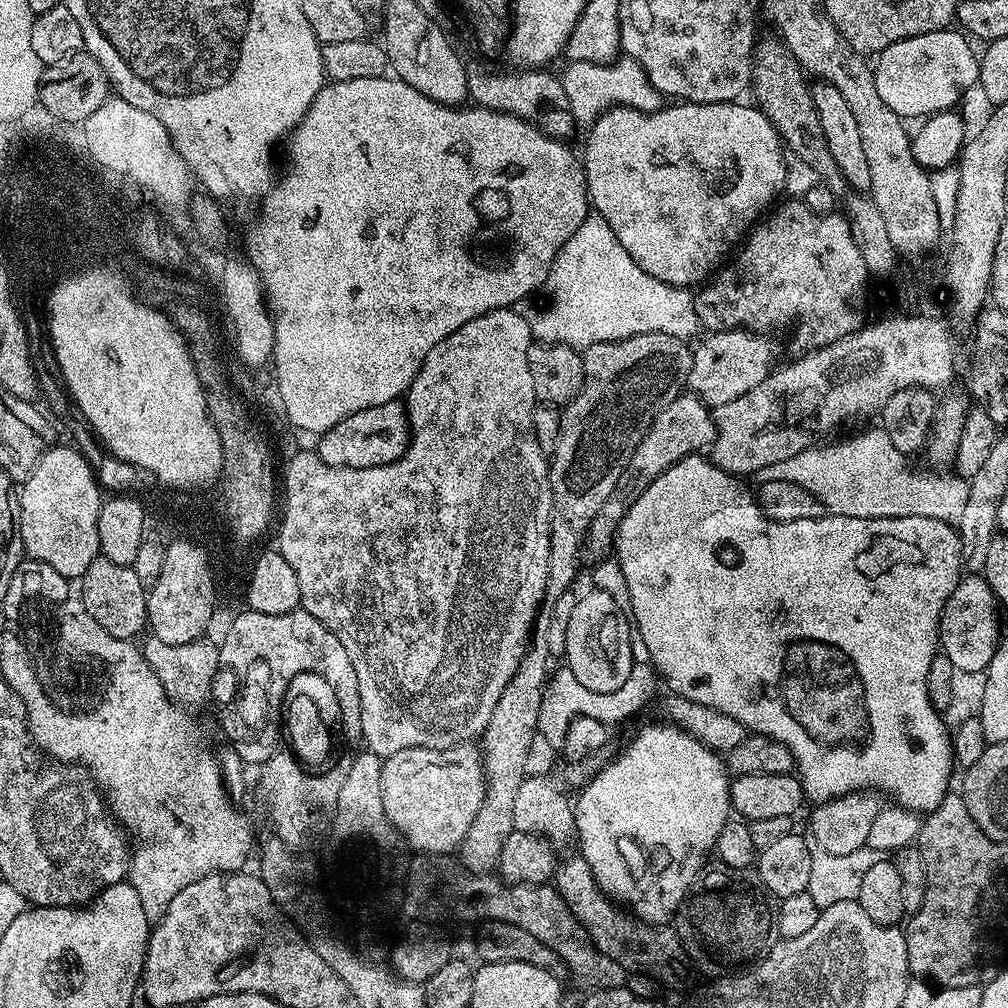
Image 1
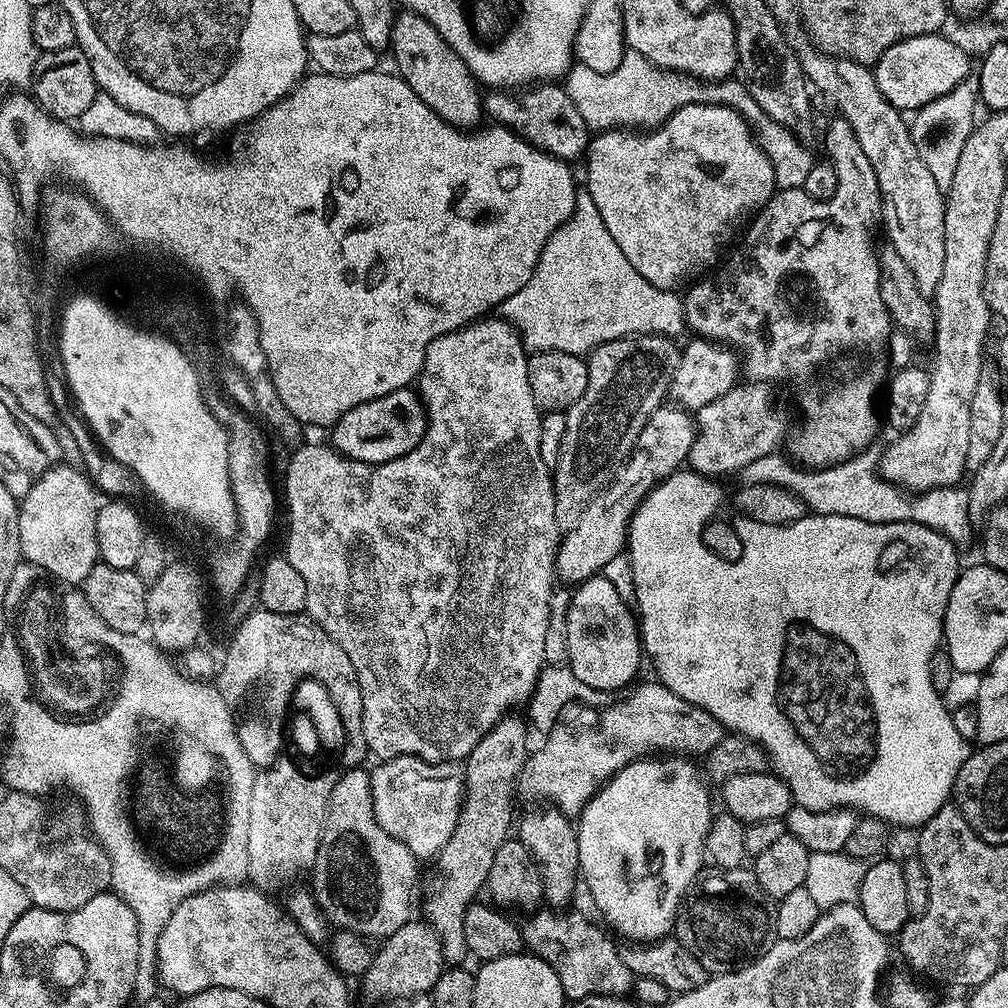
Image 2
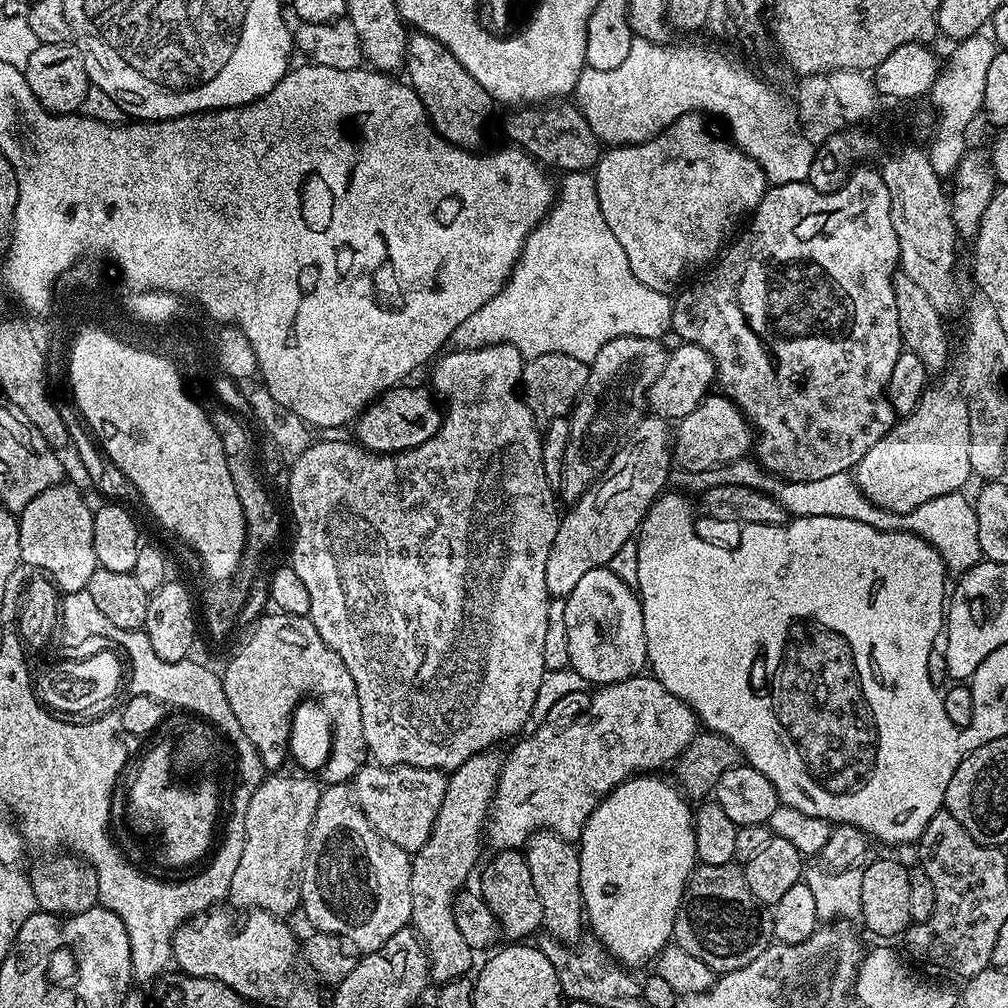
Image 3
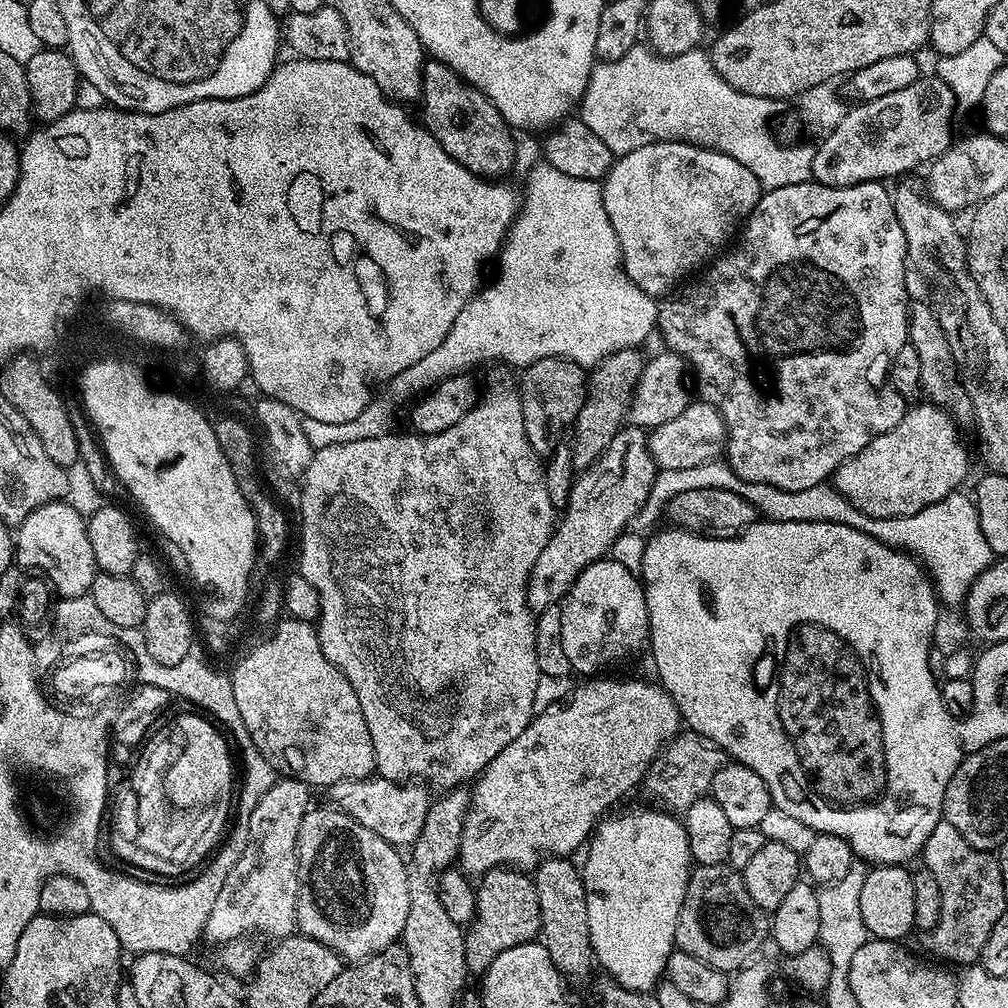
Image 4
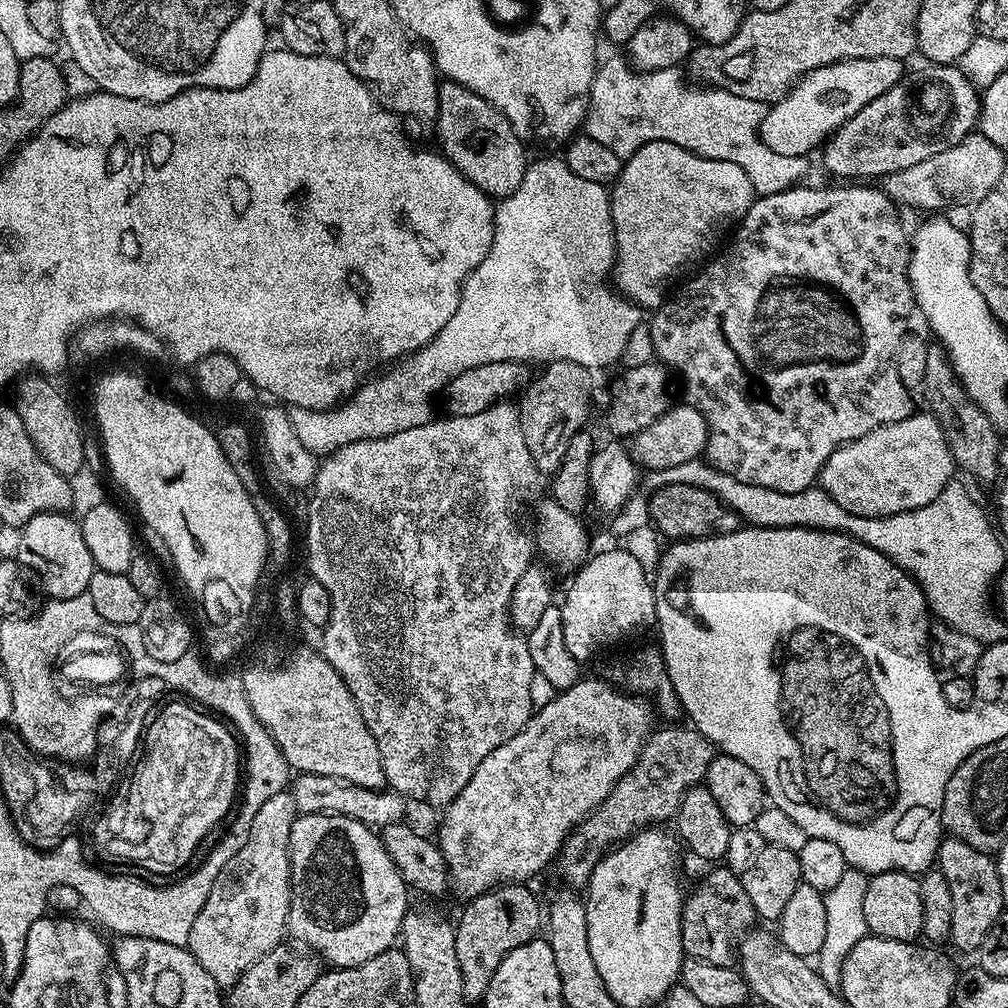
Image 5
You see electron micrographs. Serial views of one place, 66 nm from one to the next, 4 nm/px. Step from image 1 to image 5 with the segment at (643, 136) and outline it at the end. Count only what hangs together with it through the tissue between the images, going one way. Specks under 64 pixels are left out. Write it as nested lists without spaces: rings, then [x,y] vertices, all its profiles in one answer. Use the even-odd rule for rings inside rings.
[[[659,140],[642,146],[624,160],[620,177],[611,185],[610,199],[612,225],[616,231],[615,287],[637,308],[652,310],[664,303],[664,283],[675,272],[682,271],[687,264],[699,265],[709,255],[707,252],[719,242],[720,235],[727,228],[732,230],[739,225],[741,218],[750,210],[754,193],[742,166],[702,158],[682,146],[674,146],[674,142]]]

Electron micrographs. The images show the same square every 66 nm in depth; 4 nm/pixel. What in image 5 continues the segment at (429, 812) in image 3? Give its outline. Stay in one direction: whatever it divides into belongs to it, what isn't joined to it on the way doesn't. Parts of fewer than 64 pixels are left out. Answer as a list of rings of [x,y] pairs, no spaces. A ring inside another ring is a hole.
[[[301,772],[291,781],[290,791],[296,803],[297,813],[300,814],[323,812],[326,816],[345,816],[367,824],[373,830],[383,830],[386,825],[399,824],[405,819],[404,804],[406,805],[406,800],[400,793],[379,788],[367,788],[366,786],[354,786],[354,782],[346,782],[342,778],[330,778],[313,772]]]

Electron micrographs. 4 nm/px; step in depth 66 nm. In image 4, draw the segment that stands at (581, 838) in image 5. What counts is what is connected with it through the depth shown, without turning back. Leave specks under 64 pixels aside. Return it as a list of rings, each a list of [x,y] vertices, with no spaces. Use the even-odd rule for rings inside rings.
[[[684,730],[668,741],[652,759],[652,764],[644,775],[642,788],[648,791],[649,798],[656,803],[653,805],[666,812],[682,814],[690,810],[694,802],[711,793],[714,774],[722,770],[724,763],[726,757],[718,742],[706,738],[700,732]]]

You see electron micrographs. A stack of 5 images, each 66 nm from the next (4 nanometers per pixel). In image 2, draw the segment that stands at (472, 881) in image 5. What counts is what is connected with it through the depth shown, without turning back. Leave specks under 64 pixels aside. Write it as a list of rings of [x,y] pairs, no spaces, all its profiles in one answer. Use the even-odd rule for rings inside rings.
[[[637,683],[625,700],[609,703],[599,713],[604,718],[600,732],[580,736],[580,740],[572,740],[572,744],[568,744],[564,736],[546,736],[544,748],[537,752],[535,749],[524,761],[518,777],[519,791],[533,796],[536,799],[533,801],[550,802],[551,807],[576,818],[598,789],[627,764],[653,754],[707,754],[722,742],[726,729],[714,714],[686,702],[686,698],[678,698],[678,694],[664,684],[651,683]]]

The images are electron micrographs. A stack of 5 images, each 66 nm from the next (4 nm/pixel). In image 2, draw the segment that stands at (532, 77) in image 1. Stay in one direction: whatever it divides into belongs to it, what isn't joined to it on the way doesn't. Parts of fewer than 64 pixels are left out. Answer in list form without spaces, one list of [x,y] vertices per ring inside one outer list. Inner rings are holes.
[[[540,82],[535,86],[525,87],[521,92],[492,90],[483,97],[483,102],[484,116],[492,119],[489,121],[493,125],[516,132],[523,140],[529,140],[535,148],[540,148],[559,160],[573,162],[579,156],[581,159],[588,151],[590,130],[586,122],[582,122],[582,114],[578,114],[574,102],[570,102],[567,87],[559,83]]]

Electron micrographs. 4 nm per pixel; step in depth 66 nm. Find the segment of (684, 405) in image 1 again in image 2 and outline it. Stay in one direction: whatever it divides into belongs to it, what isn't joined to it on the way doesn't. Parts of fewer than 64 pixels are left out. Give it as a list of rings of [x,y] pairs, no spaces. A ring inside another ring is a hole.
[[[662,406],[654,410],[654,414],[650,414],[650,422],[642,426],[642,434],[632,447],[632,453],[628,455],[627,460],[620,465],[608,485],[592,499],[590,506],[586,506],[582,518],[578,518],[578,522],[563,533],[560,549],[556,551],[556,575],[561,585],[575,586],[592,576],[601,575],[607,562],[613,561],[625,551],[628,543],[628,524],[632,521],[632,515],[638,510],[640,503],[648,497],[649,490],[662,483],[667,476],[673,476],[675,472],[685,467],[690,450],[696,441],[696,421],[693,413],[686,408],[668,407]]]

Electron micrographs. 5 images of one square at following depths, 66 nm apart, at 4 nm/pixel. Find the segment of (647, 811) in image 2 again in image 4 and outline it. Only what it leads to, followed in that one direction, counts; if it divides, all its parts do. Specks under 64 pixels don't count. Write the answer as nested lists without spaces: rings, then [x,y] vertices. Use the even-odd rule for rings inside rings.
[[[652,811],[656,812],[620,812],[617,816],[601,819],[586,845],[582,863],[586,918],[590,918],[590,942],[595,963],[599,967],[601,964],[608,971],[605,973],[623,988],[635,992],[652,992],[665,975],[676,942],[678,910],[694,867],[683,823],[673,813]]]

